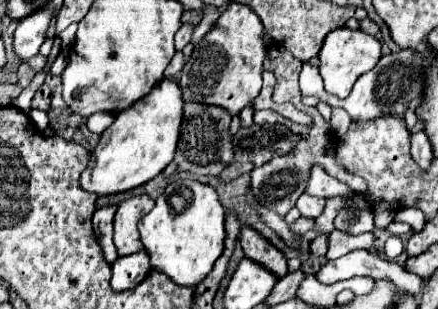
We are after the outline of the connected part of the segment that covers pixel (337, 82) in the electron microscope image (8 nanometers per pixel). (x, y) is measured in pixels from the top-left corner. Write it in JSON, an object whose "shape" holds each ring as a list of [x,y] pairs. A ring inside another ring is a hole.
{"shape":[[[347,26],[343,28],[335,28],[331,30],[325,40],[323,40],[323,46],[321,46],[321,52],[319,52],[319,72],[321,72],[321,78],[325,82],[325,90],[337,98],[347,98],[355,80],[371,70],[381,58],[381,42],[371,36],[371,34],[365,34],[363,30],[351,30]]]}

